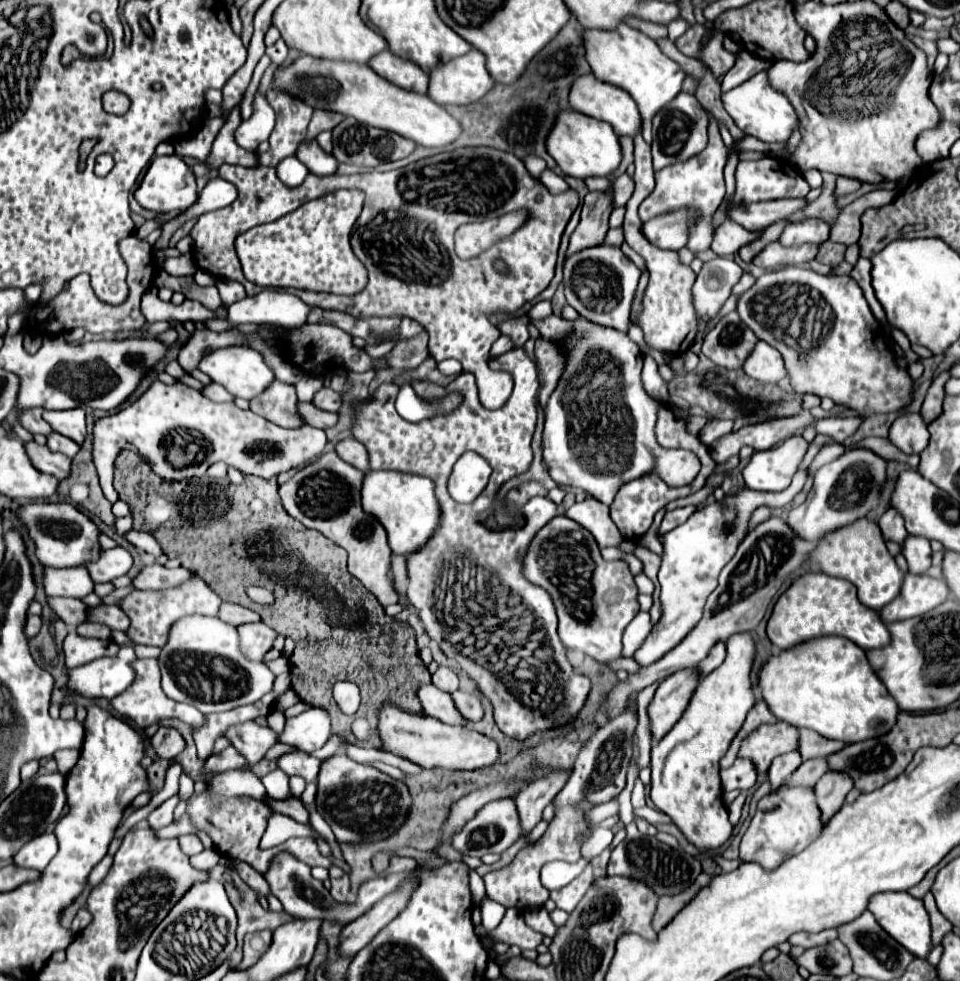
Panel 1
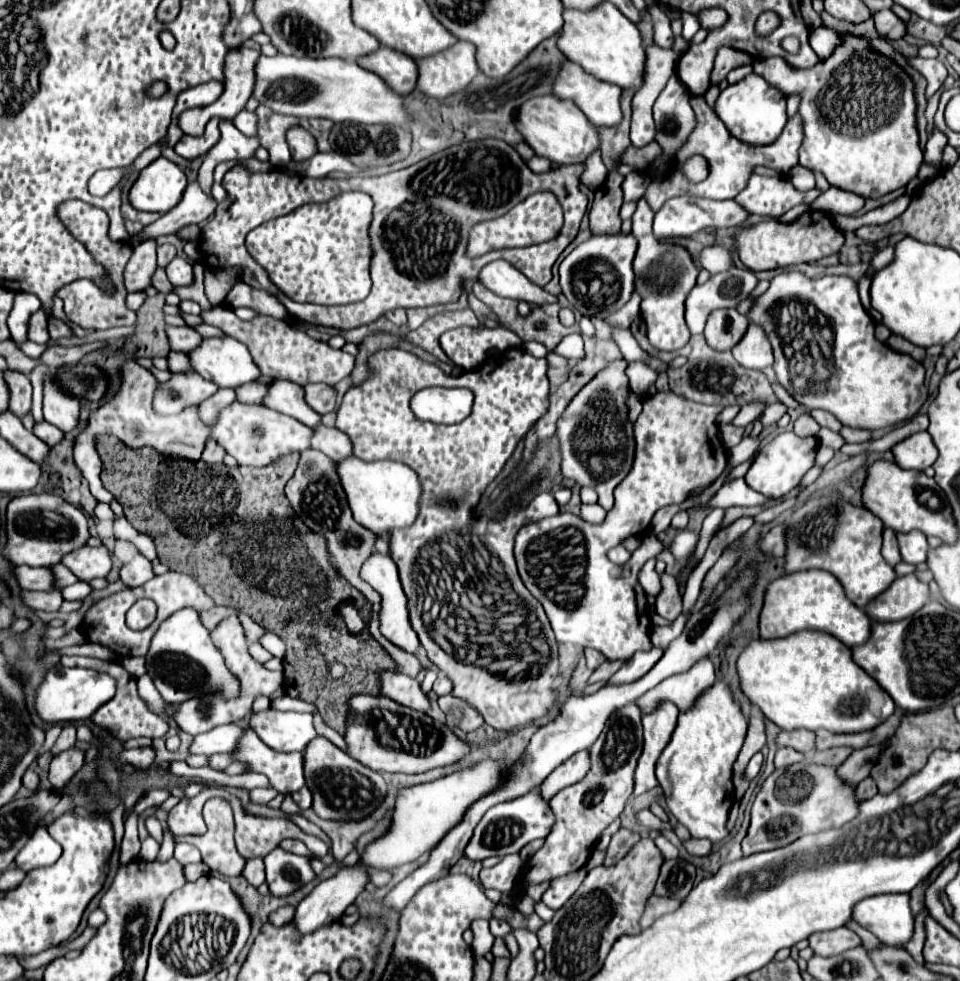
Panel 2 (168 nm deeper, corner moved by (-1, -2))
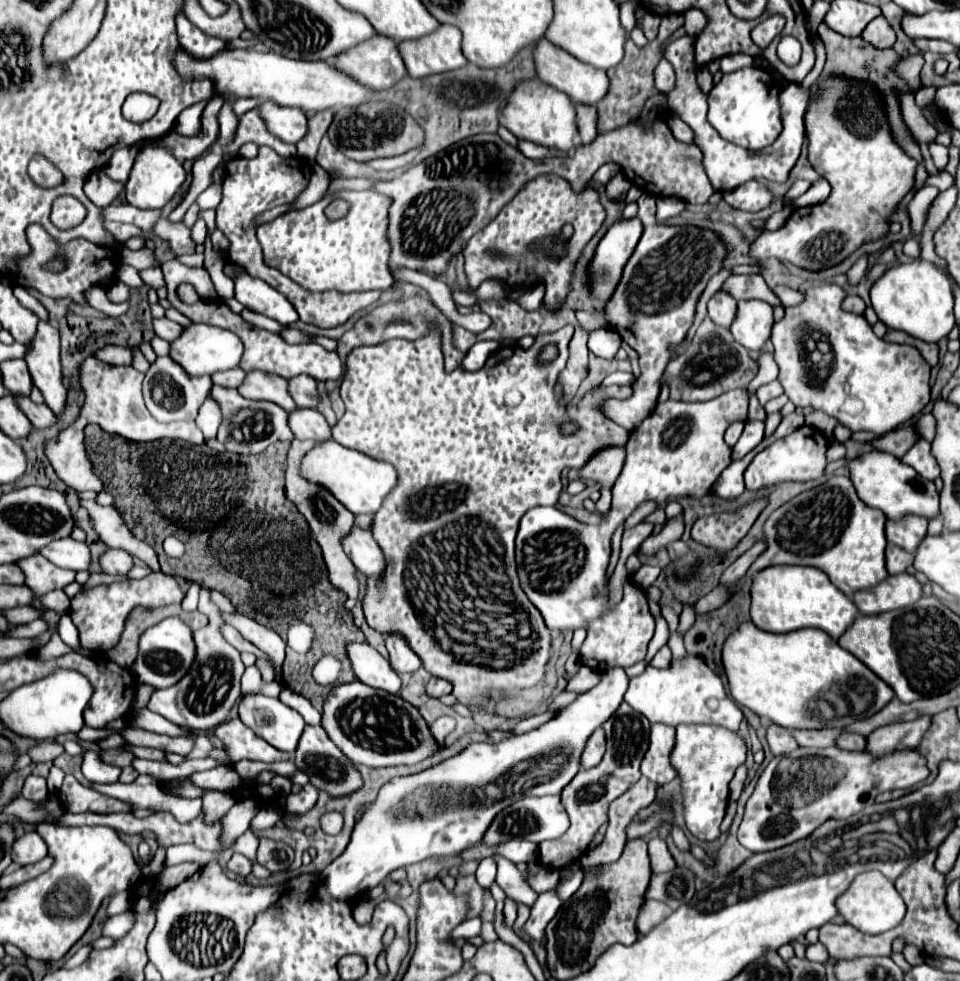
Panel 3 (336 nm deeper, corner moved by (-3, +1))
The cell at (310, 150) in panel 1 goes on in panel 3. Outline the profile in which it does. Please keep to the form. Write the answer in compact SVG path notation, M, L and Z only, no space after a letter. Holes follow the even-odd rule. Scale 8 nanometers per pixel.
M270 100L258 104L258 112L268 132L288 144L296 144L306 134L306 114L300 108L278 108Z

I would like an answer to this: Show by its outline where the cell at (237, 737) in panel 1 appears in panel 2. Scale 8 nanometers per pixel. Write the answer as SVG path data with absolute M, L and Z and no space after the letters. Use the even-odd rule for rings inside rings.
M226 723L226 725L214 727L208 733L196 735L190 751L202 753L202 755L214 755L214 753L232 755L240 747L240 739L244 737L244 733L246 733L244 727L240 727L236 723Z

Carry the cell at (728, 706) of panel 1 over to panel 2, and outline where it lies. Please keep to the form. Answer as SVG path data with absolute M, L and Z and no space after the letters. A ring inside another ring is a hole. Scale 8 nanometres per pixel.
M718 679L688 711L682 711L670 743L656 763L656 777L664 791L668 811L690 831L694 839L718 843L728 837L726 821L734 801L732 765L746 737L746 715L734 699L730 685Z

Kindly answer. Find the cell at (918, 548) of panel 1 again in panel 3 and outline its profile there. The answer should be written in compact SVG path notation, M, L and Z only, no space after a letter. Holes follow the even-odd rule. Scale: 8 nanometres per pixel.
M906 516L906 520L888 520L886 522L886 540L914 552L916 546L926 536L928 520L922 520L922 516Z

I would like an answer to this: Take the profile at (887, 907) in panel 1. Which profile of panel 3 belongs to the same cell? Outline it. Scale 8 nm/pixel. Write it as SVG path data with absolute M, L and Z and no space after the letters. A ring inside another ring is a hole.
M862 872L862 876L856 876L854 884L850 884L850 888L846 888L842 896L838 896L836 904L838 914L864 934L882 934L898 926L906 914L904 900L894 890L894 882L886 880L880 872Z

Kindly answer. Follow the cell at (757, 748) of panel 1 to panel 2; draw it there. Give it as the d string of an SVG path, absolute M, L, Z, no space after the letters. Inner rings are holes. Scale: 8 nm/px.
M806 729L780 731L776 737L776 747L792 747L804 755L814 753L814 733Z

